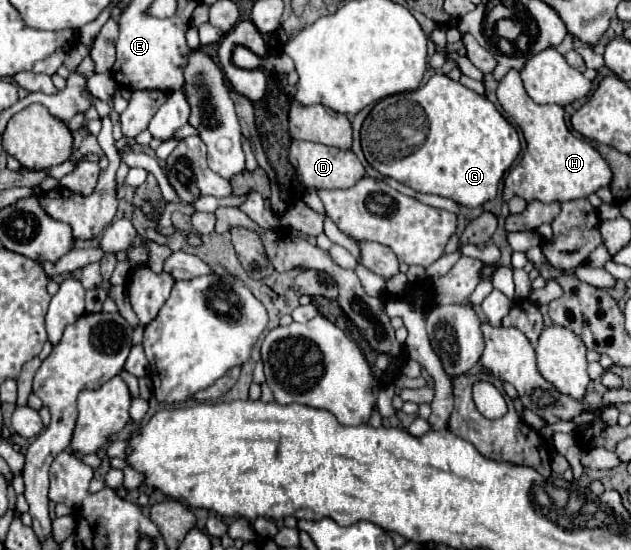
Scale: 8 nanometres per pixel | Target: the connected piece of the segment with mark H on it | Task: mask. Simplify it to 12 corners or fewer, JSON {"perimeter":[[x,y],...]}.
{"perimeter":[[517,69],[497,99],[527,141],[503,199],[565,203],[609,187],[561,105],[537,105]]}

